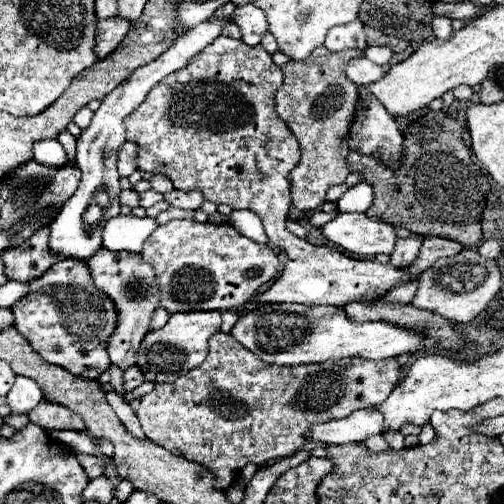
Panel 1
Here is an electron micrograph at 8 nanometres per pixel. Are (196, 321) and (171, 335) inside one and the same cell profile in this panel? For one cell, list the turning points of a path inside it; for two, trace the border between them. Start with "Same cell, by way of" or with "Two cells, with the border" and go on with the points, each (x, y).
Same cell, by way of (193, 318)

